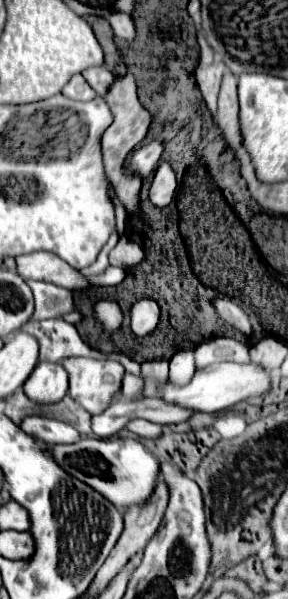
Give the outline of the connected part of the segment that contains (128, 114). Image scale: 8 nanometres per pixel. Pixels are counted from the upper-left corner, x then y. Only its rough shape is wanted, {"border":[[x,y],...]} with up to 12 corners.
{"border":[[132,73],[116,77],[104,101],[114,123],[102,155],[126,213],[140,213],[142,179],[126,173],[128,153],[148,135]]}

